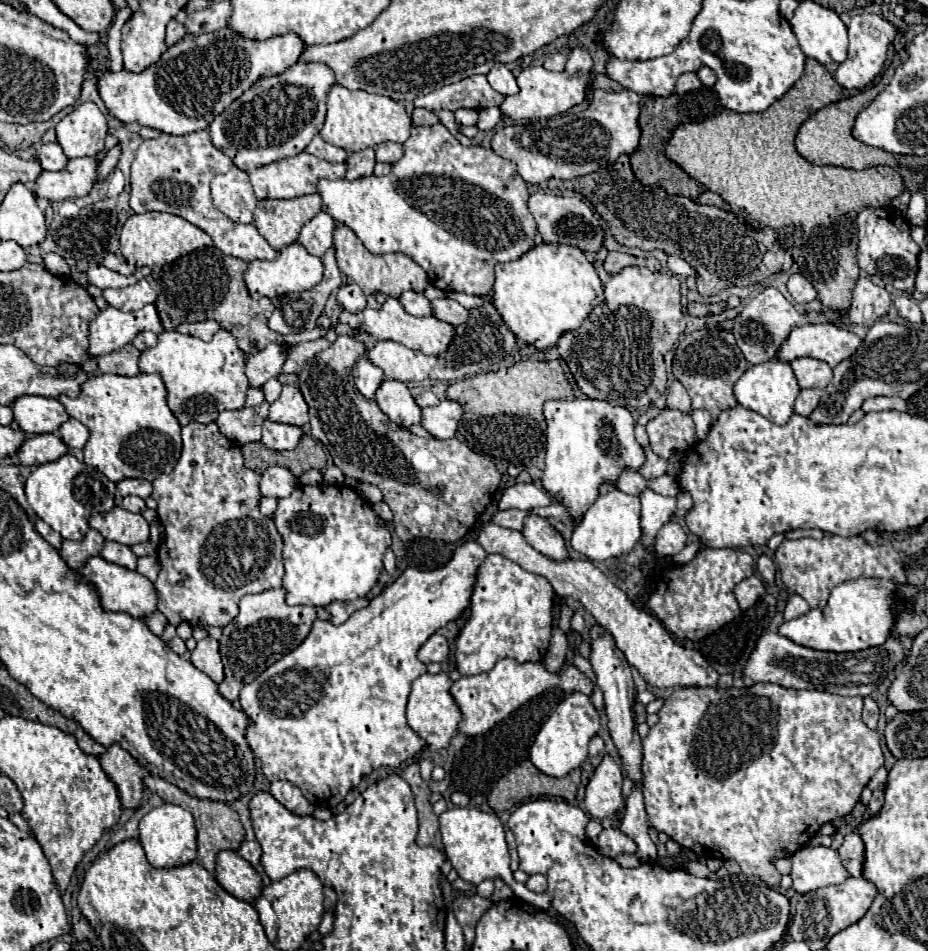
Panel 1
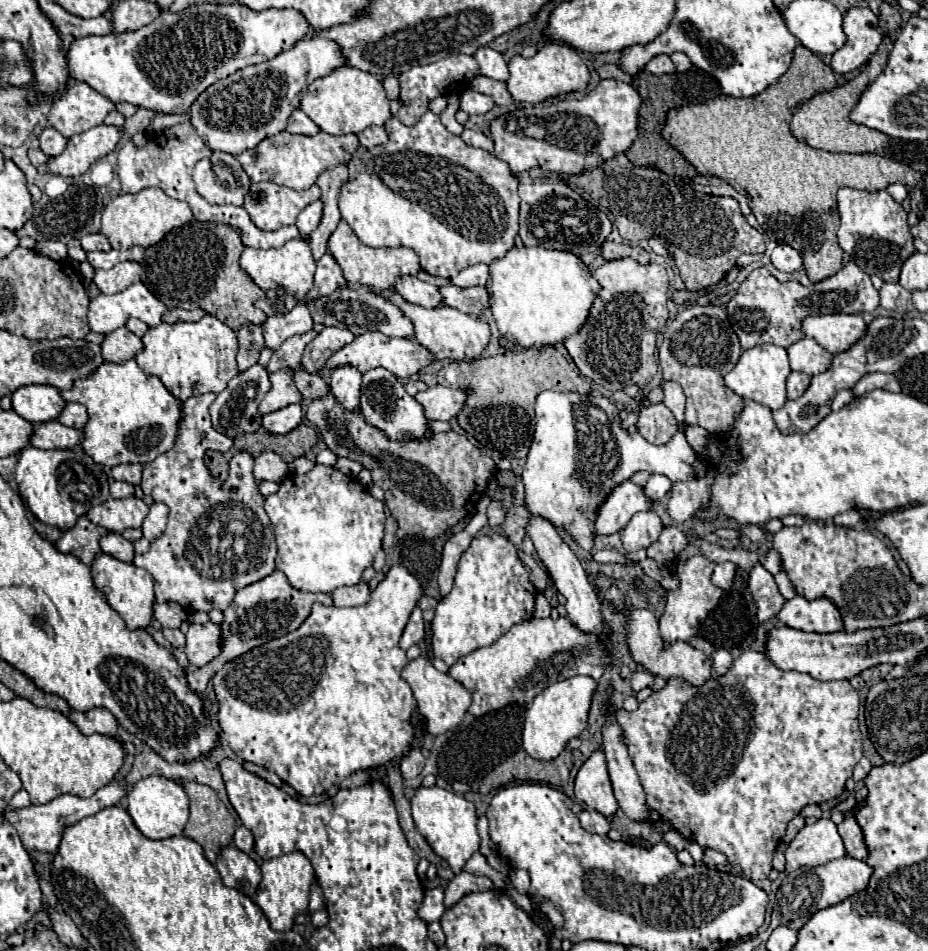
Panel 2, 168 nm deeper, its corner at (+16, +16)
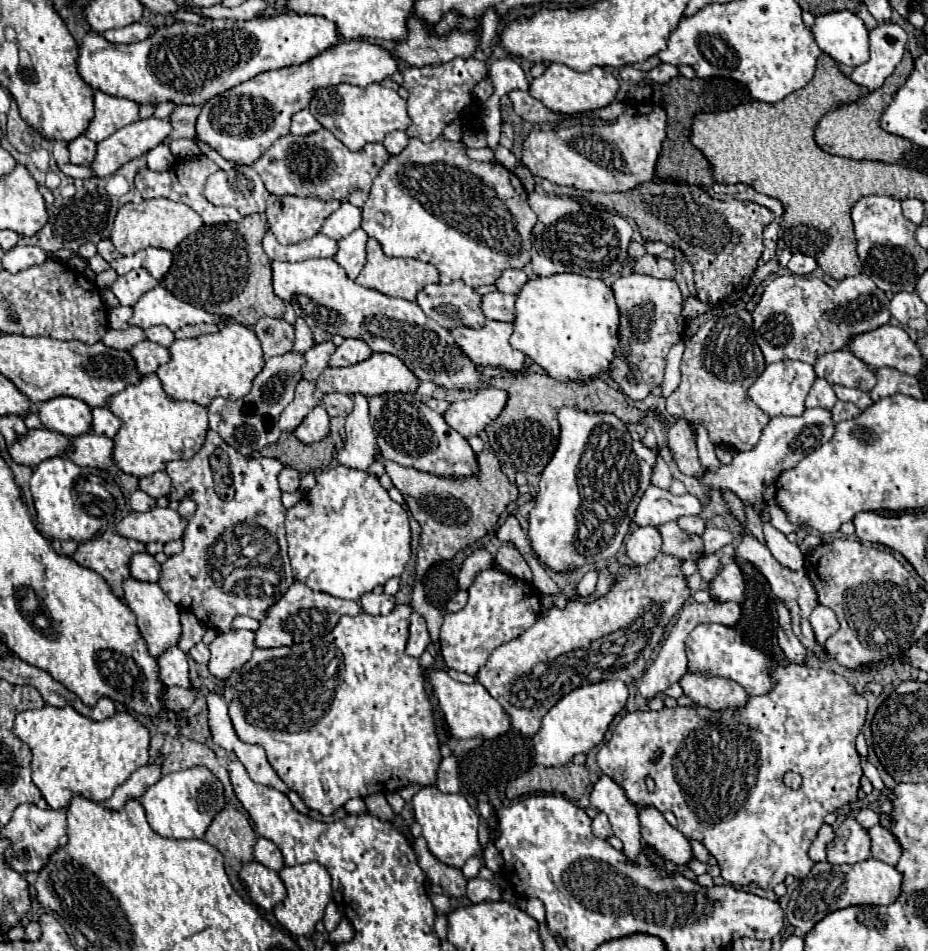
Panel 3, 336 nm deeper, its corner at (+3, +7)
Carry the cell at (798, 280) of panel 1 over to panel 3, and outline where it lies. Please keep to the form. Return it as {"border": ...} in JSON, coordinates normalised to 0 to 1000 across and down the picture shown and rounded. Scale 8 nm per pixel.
{"border":[[[857,266],[857,268],[850,272],[848,281],[850,281],[850,285],[852,285],[855,289],[872,289],[872,287],[880,281],[880,277],[878,277],[878,272],[872,270],[872,268]]]}

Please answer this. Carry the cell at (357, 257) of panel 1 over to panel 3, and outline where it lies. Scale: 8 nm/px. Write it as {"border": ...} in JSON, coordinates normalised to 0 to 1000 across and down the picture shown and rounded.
{"border":[[[398,251],[395,253],[395,277],[389,283],[389,287],[385,289],[383,298],[398,302],[398,304],[406,304],[419,312],[432,312],[439,317],[447,317],[449,308],[462,300],[462,298],[473,298],[473,287],[467,279],[449,274],[449,272],[426,272],[426,270],[417,270],[411,262],[411,256],[406,251]]]}

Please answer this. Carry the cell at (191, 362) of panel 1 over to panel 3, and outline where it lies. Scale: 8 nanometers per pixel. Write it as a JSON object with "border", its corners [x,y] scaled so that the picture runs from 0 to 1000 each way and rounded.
{"border":[[[255,338],[238,342],[230,352],[191,356],[182,369],[184,380],[169,388],[169,396],[173,399],[178,413],[191,422],[210,422],[219,428],[223,428],[232,417],[249,422],[264,417],[273,405],[273,399],[286,384],[279,354],[273,346]]]}

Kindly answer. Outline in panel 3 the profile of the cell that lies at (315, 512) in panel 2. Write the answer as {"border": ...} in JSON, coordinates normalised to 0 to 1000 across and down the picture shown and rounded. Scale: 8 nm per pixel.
{"border":[[[370,489],[342,497],[342,510],[309,537],[307,546],[311,590],[320,611],[333,615],[337,621],[350,621],[359,628],[385,632],[391,624],[415,615],[417,609],[430,607],[443,588],[443,556],[441,542],[434,531],[426,529],[408,504],[398,495],[376,493]]]}

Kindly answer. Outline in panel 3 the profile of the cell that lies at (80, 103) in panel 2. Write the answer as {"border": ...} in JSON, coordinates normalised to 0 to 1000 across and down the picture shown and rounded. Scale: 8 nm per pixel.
{"border":[[[102,96],[102,123],[92,142],[107,150],[122,142],[126,136],[145,129],[150,125],[150,108],[141,104],[128,104],[111,96]]]}

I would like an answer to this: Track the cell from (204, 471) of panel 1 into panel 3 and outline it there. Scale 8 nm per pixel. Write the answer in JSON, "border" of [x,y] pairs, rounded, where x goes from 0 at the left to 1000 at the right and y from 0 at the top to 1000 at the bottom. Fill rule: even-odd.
{"border":[[[232,453],[223,455],[223,462],[217,474],[199,485],[184,485],[180,489],[180,499],[186,504],[186,518],[182,525],[195,527],[202,516],[208,516],[206,525],[212,529],[212,539],[206,544],[199,563],[197,563],[197,579],[193,584],[182,586],[176,596],[176,607],[171,609],[171,617],[180,624],[180,628],[199,640],[204,640],[221,659],[234,661],[236,666],[249,664],[249,653],[255,647],[268,647],[277,653],[286,649],[290,638],[294,638],[316,615],[316,603],[309,586],[309,569],[307,569],[307,542],[309,535],[303,531],[303,514],[298,510],[298,497],[303,497],[305,489],[298,483],[275,481],[266,483],[247,470]],[[238,470],[247,476],[249,491],[253,493],[253,523],[249,527],[240,527],[230,514],[230,495],[225,491],[225,478]]]}

